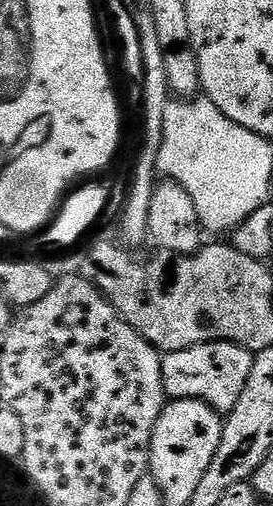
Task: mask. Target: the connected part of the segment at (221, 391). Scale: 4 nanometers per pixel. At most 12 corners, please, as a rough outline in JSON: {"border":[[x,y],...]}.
{"border":[[204,342],[161,359],[170,399],[239,404],[254,351]]}

